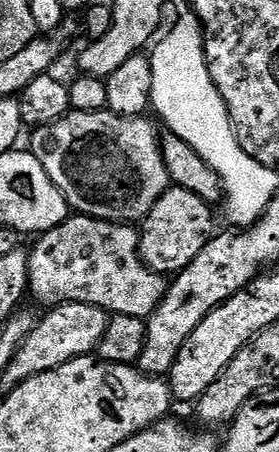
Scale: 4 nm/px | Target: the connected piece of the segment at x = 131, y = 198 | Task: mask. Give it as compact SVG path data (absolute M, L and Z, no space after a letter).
M107 109L72 111L48 127L35 128L31 134L31 154L46 169L75 214L136 225L170 186L160 148L161 132L148 117L127 119Z

